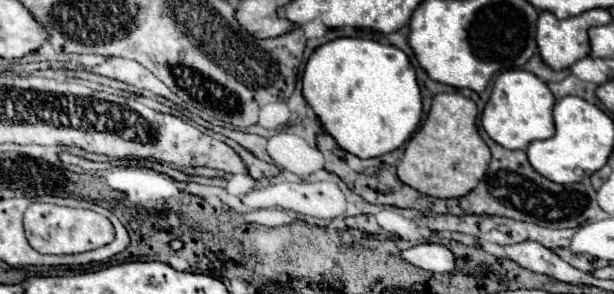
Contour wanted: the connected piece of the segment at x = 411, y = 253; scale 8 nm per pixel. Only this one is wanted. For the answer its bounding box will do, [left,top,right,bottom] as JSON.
[402,244,454,272]

